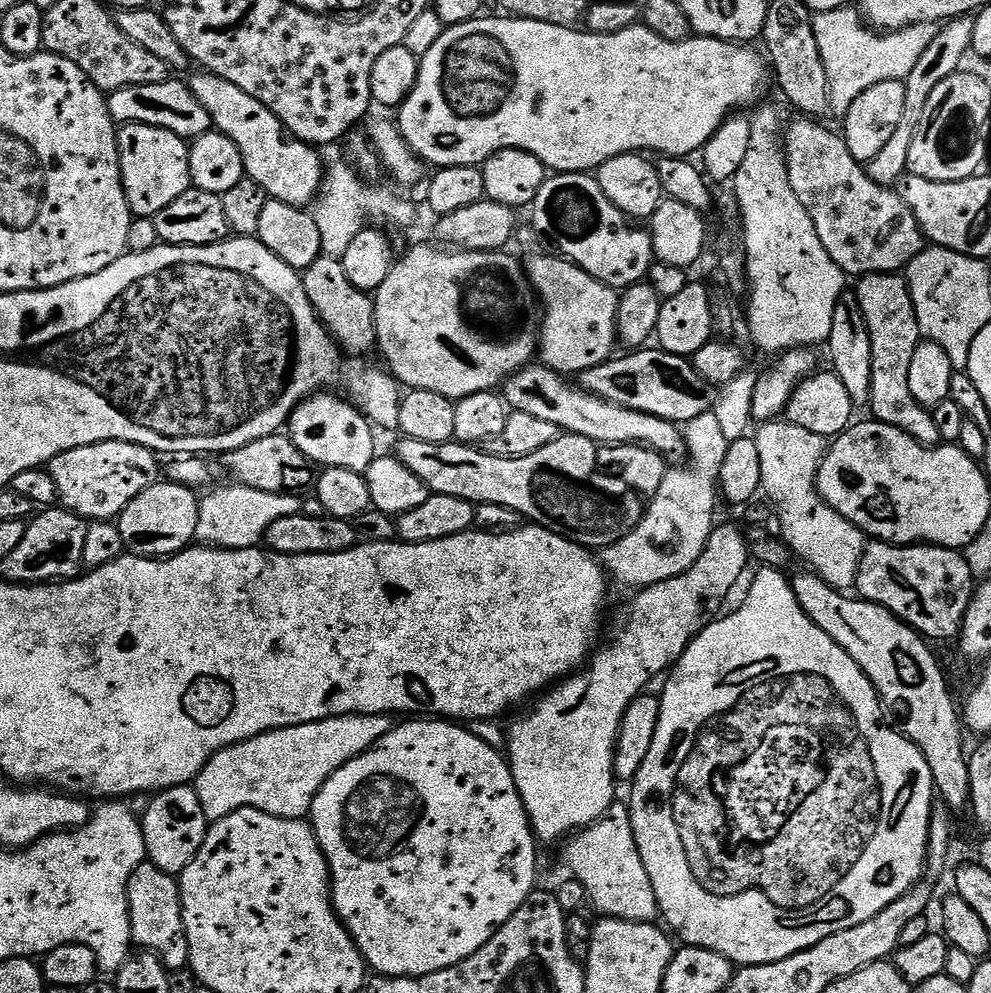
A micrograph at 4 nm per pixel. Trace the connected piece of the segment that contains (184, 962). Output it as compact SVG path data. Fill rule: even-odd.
M145 862L130 874L128 883L128 909L132 927L132 943L137 949L151 952L169 970L187 969L190 946L186 938L184 911L180 901L180 886L171 872L158 870L150 862Z

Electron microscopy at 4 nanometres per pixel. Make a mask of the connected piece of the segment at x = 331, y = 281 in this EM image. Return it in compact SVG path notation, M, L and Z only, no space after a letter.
M323 254L311 266L303 269L302 279L306 298L310 298L316 316L323 322L337 345L349 357L367 357L369 355L367 352L377 347L376 305L373 297L367 292L358 290L358 286L354 286L354 282L346 278L346 270L340 259Z

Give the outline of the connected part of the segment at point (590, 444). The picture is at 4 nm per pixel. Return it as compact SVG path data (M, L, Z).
M569 434L557 436L554 442L542 446L542 450L534 450L534 454L526 454L522 458L491 456L486 450L459 442L431 444L400 438L394 448L394 454L399 460L410 466L410 470L414 470L414 474L418 474L422 482L426 482L429 493L462 498L474 505L496 503L516 511L525 521L539 524L540 527L581 544L586 549L603 550L626 538L626 534L630 534L630 530L638 526L638 522L644 517L646 504L639 492L635 492L615 476L592 476L597 451L598 444L590 438Z

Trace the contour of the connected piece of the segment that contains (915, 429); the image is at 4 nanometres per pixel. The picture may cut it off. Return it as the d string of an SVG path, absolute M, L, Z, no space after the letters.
M872 272L859 277L857 284L860 285L855 285L854 291L858 306L862 306L862 318L866 318L870 330L872 369L868 404L872 408L871 419L894 426L925 446L939 445L938 426L934 426L931 411L922 407L910 391L910 361L922 337L907 279L894 272Z

